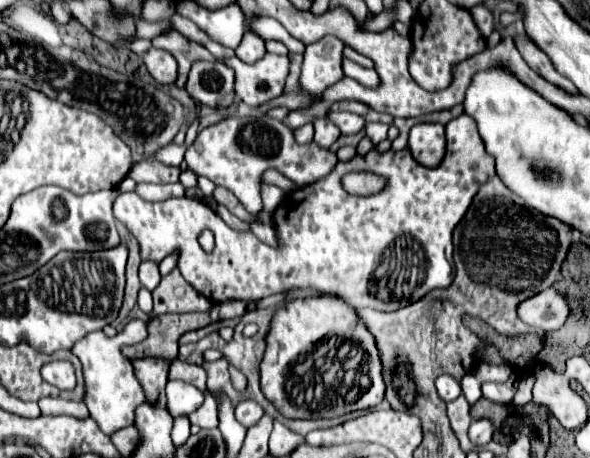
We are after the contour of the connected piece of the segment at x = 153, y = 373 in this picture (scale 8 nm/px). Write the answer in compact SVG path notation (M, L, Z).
M147 357L131 360L131 363L145 395L149 397L149 403L165 409L165 383L167 383L169 361Z

